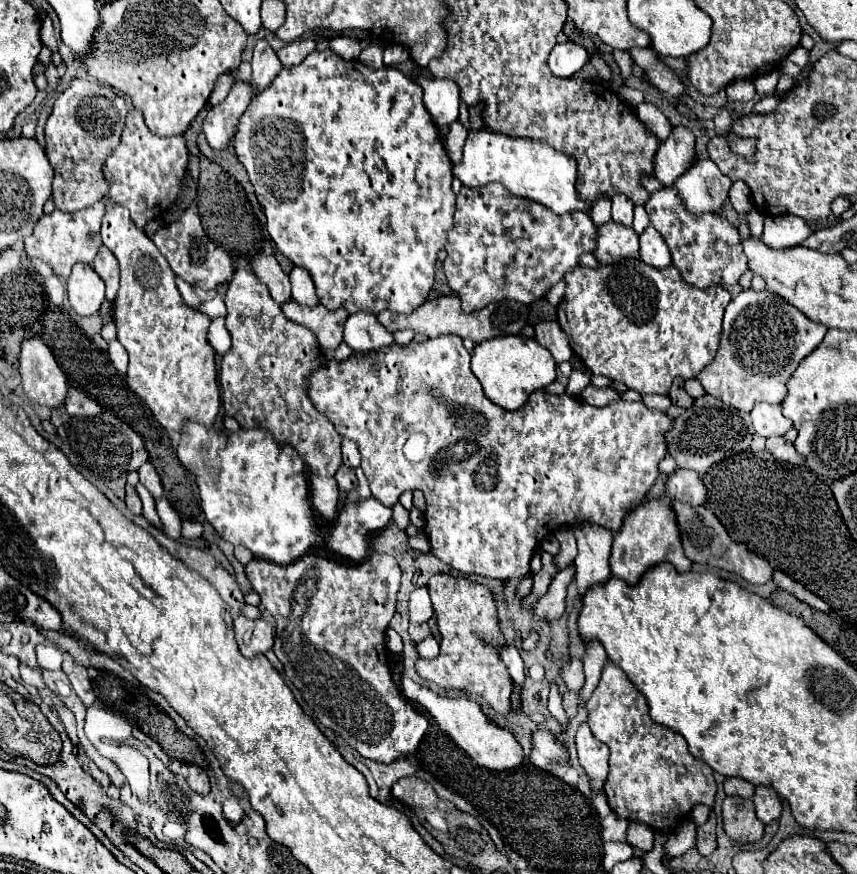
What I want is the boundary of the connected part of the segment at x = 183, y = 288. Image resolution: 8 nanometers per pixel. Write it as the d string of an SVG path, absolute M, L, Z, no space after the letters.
M175 277L175 283L177 283L177 289L179 289L185 303L189 303L189 305L199 305L201 303L201 299L195 295L193 287L189 287L181 277Z

